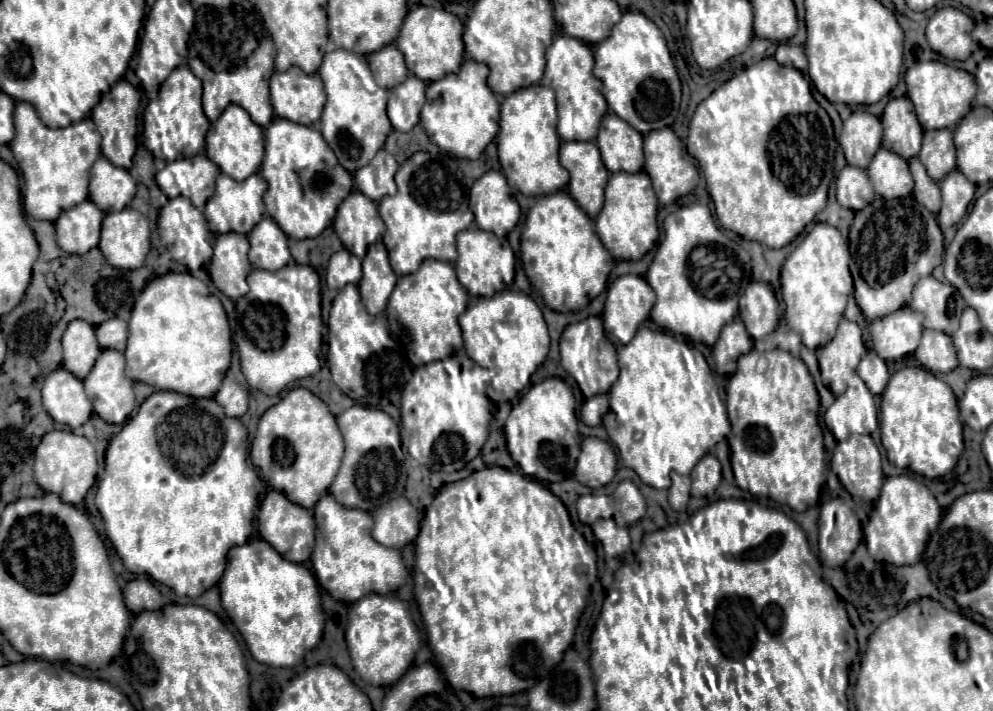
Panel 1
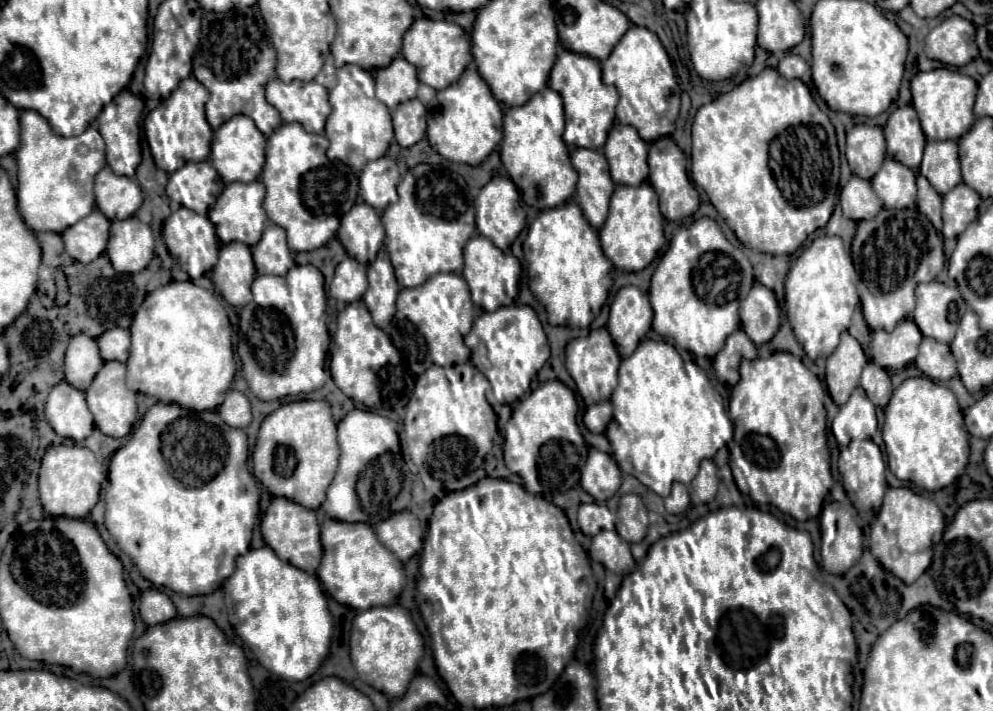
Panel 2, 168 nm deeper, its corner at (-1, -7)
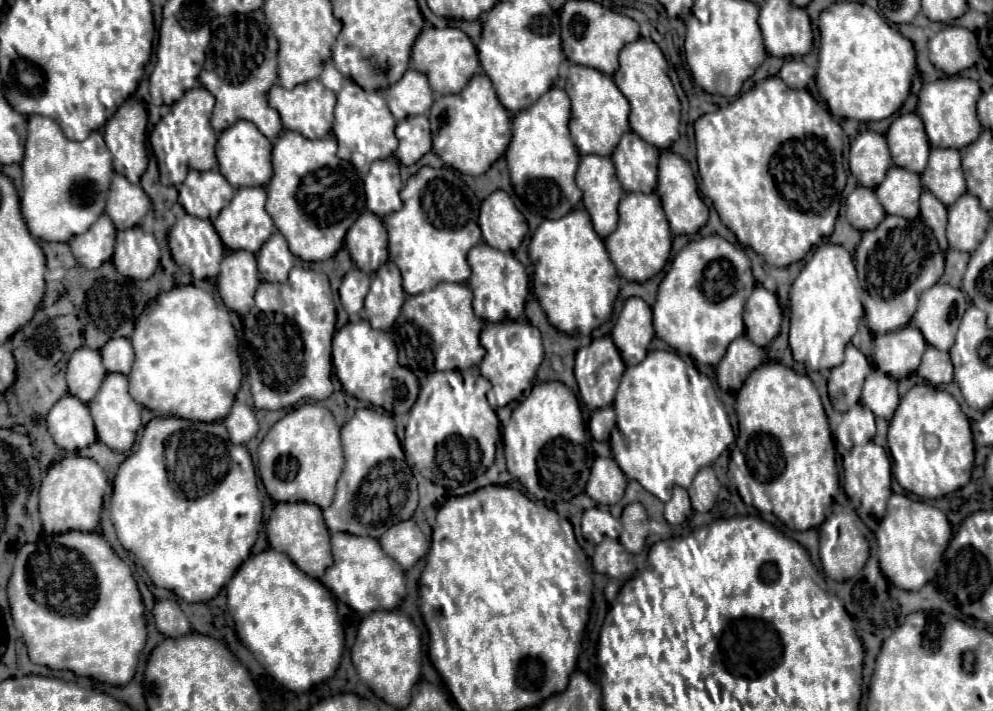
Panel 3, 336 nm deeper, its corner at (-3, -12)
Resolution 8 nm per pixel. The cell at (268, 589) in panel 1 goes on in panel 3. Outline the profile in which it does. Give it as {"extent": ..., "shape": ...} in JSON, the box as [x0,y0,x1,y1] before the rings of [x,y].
{"extent":[227,548,345,692],"shape":[[[269,548],[245,560],[227,584],[227,604],[239,640],[249,648],[249,652],[267,670],[267,674],[287,690],[307,692],[311,686],[331,678],[339,668],[345,646],[345,632],[337,616],[335,598],[319,580],[311,580],[305,572],[299,572],[299,568],[295,568],[295,564],[291,564],[291,560],[283,556],[283,552],[275,552],[273,548]]]}

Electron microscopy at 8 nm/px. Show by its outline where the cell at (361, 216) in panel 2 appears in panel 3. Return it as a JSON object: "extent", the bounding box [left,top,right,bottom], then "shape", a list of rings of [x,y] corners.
{"extent":[345,212,387,274],"shape":[[[363,212],[345,236],[345,248],[359,270],[373,274],[387,262],[387,230],[373,212]]]}

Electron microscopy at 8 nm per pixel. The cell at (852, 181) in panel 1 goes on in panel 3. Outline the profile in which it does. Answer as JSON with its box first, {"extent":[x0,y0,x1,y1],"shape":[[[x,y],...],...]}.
{"extent":[845,186,885,232],"shape":[[[857,186],[845,200],[845,208],[847,208],[847,220],[851,222],[853,228],[857,228],[859,232],[865,230],[875,230],[881,220],[885,218],[885,210],[879,204],[875,190],[873,188],[863,188]]]}

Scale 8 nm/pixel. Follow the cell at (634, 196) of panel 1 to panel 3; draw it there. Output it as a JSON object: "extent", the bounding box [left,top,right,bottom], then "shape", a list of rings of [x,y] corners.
{"extent":[605,192,671,282],"shape":[[[655,192],[625,194],[623,200],[619,202],[619,226],[611,236],[605,238],[605,246],[617,272],[625,280],[645,282],[655,274],[659,274],[671,254],[671,230],[659,196]]]}

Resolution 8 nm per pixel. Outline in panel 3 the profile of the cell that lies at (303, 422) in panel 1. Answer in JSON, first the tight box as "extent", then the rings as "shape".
{"extent":[259,404,343,508],"shape":[[[303,404],[271,426],[259,444],[259,474],[267,494],[277,502],[311,502],[327,508],[343,472],[343,446],[333,414],[319,404]]]}

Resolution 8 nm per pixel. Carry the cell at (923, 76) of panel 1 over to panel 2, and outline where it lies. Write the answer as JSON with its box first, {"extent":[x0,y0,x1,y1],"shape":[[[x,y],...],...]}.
{"extent":[911,69,977,141],"shape":[[[933,69],[933,71],[923,71],[917,73],[911,79],[911,95],[913,95],[913,107],[919,115],[921,129],[927,137],[927,141],[937,141],[937,139],[959,139],[969,131],[969,127],[975,121],[973,115],[973,99],[977,95],[977,83],[951,69]]]}

